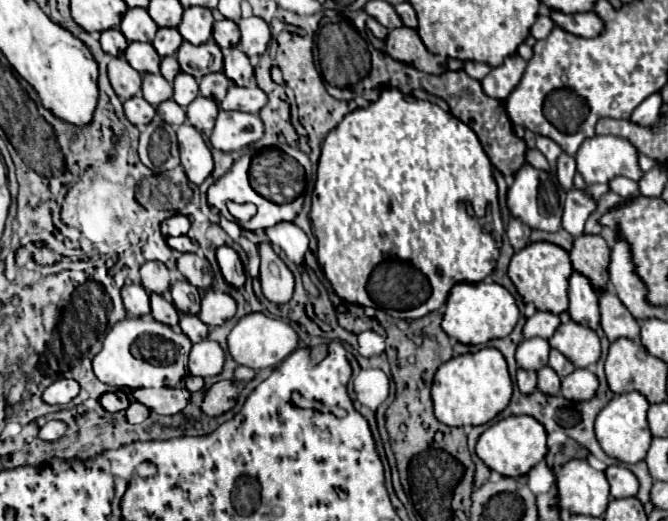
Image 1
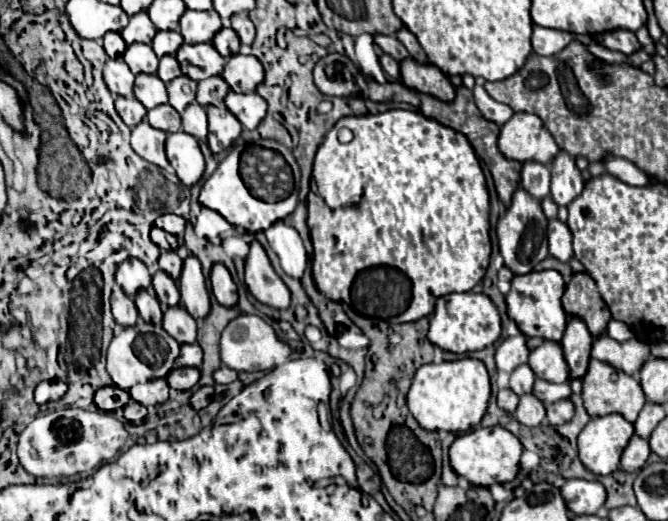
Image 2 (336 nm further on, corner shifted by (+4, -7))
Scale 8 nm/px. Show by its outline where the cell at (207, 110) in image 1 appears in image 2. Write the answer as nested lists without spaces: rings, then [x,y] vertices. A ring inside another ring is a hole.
[[[191,102],[183,114],[183,132],[195,136],[197,140],[207,138],[207,114],[197,102]]]

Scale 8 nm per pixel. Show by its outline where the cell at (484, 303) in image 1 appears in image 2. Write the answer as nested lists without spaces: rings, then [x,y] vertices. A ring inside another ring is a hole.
[[[461,292],[447,294],[437,300],[435,312],[431,316],[429,340],[441,350],[449,350],[455,354],[465,354],[473,350],[483,350],[497,342],[501,336],[501,316],[497,306],[483,292]]]

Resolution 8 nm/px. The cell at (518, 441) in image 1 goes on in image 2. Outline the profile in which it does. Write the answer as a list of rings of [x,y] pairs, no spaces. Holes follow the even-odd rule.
[[[503,426],[475,428],[459,436],[449,448],[453,470],[459,476],[465,476],[475,486],[493,486],[493,484],[505,484],[505,482],[515,480],[515,476],[519,474],[521,454],[523,454],[521,440],[509,430],[505,430]]]

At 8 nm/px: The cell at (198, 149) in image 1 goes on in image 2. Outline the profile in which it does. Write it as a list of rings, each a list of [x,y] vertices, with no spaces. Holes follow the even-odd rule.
[[[181,130],[167,136],[165,150],[167,150],[167,160],[175,168],[179,180],[187,186],[197,184],[205,172],[205,160],[197,140]]]

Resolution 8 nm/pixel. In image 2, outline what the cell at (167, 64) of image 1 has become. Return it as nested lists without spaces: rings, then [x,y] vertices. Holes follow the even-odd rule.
[[[165,56],[159,60],[159,70],[157,70],[157,76],[163,80],[163,82],[169,82],[177,76],[181,76],[181,70],[179,70],[179,62],[175,56]]]

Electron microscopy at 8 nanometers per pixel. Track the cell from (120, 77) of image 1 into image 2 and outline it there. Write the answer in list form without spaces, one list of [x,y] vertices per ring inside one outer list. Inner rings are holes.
[[[113,58],[113,60],[105,62],[103,78],[113,96],[125,96],[125,98],[133,96],[135,76],[121,58]]]

